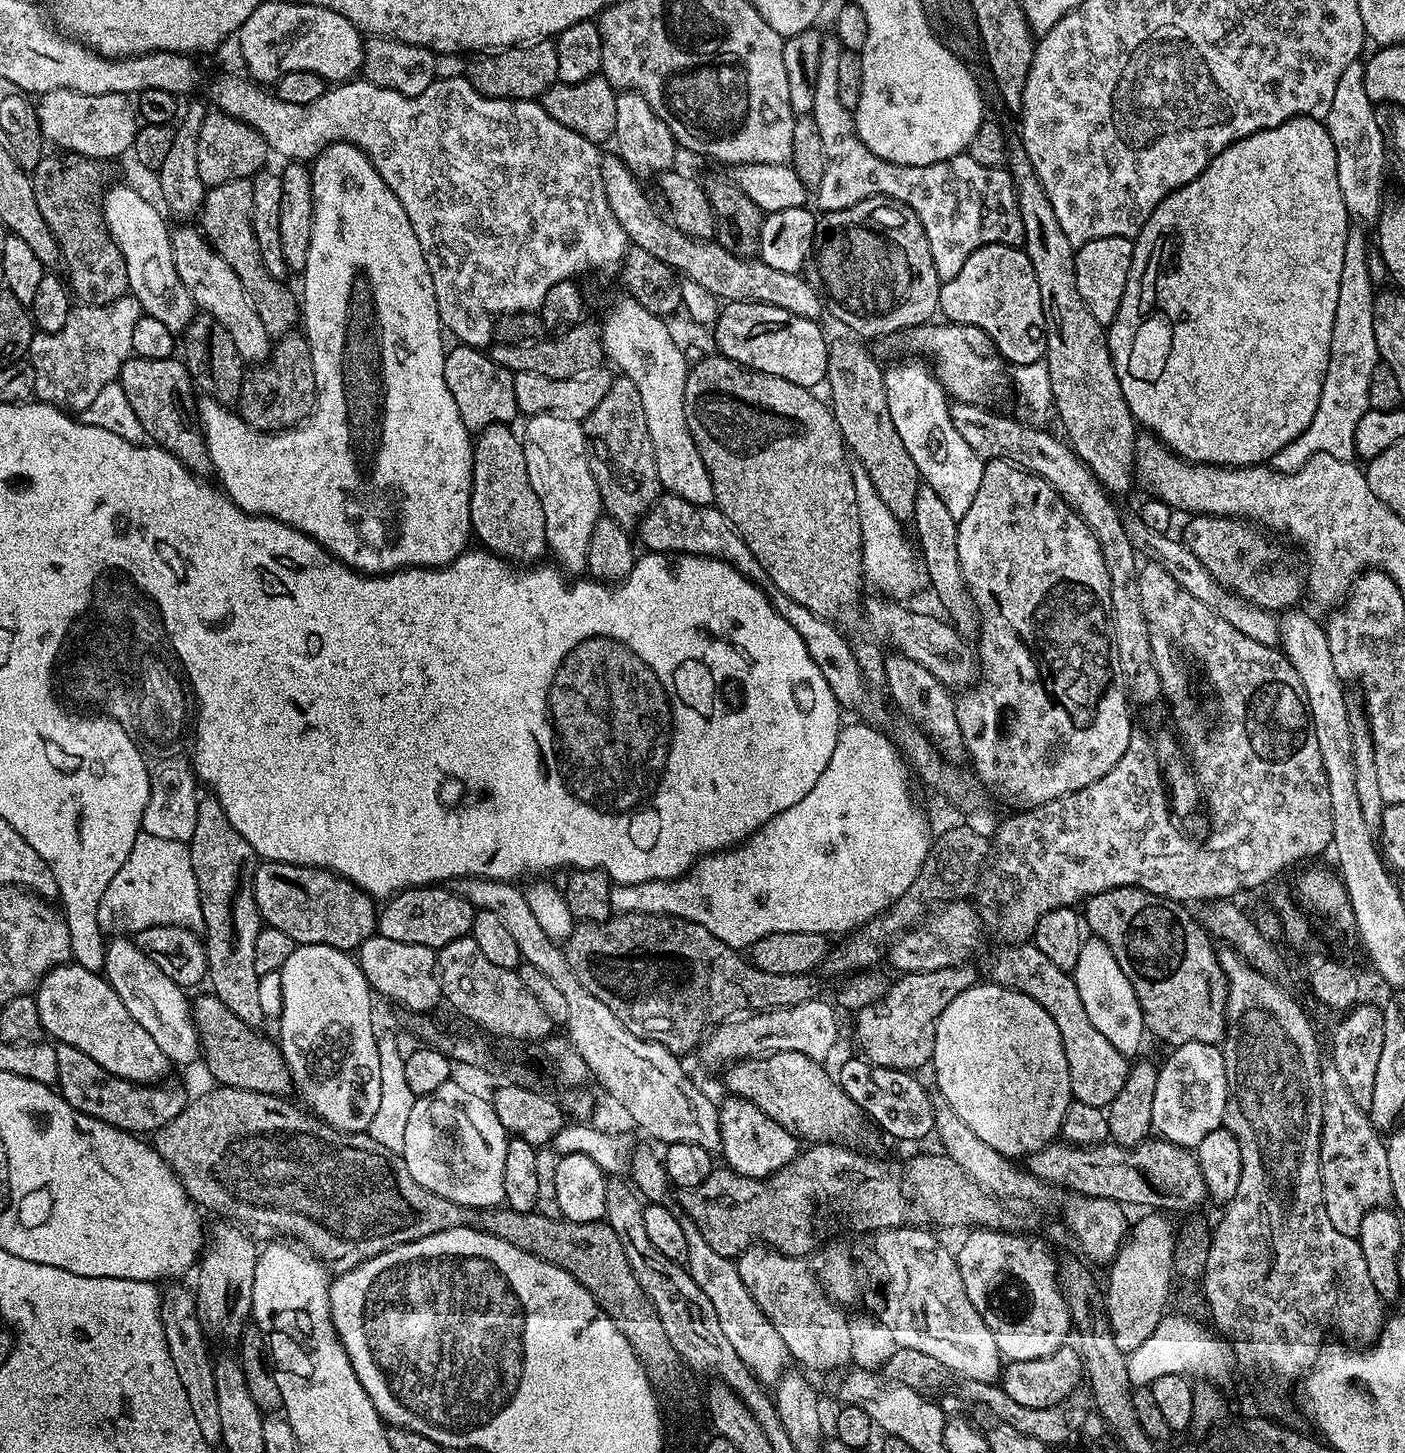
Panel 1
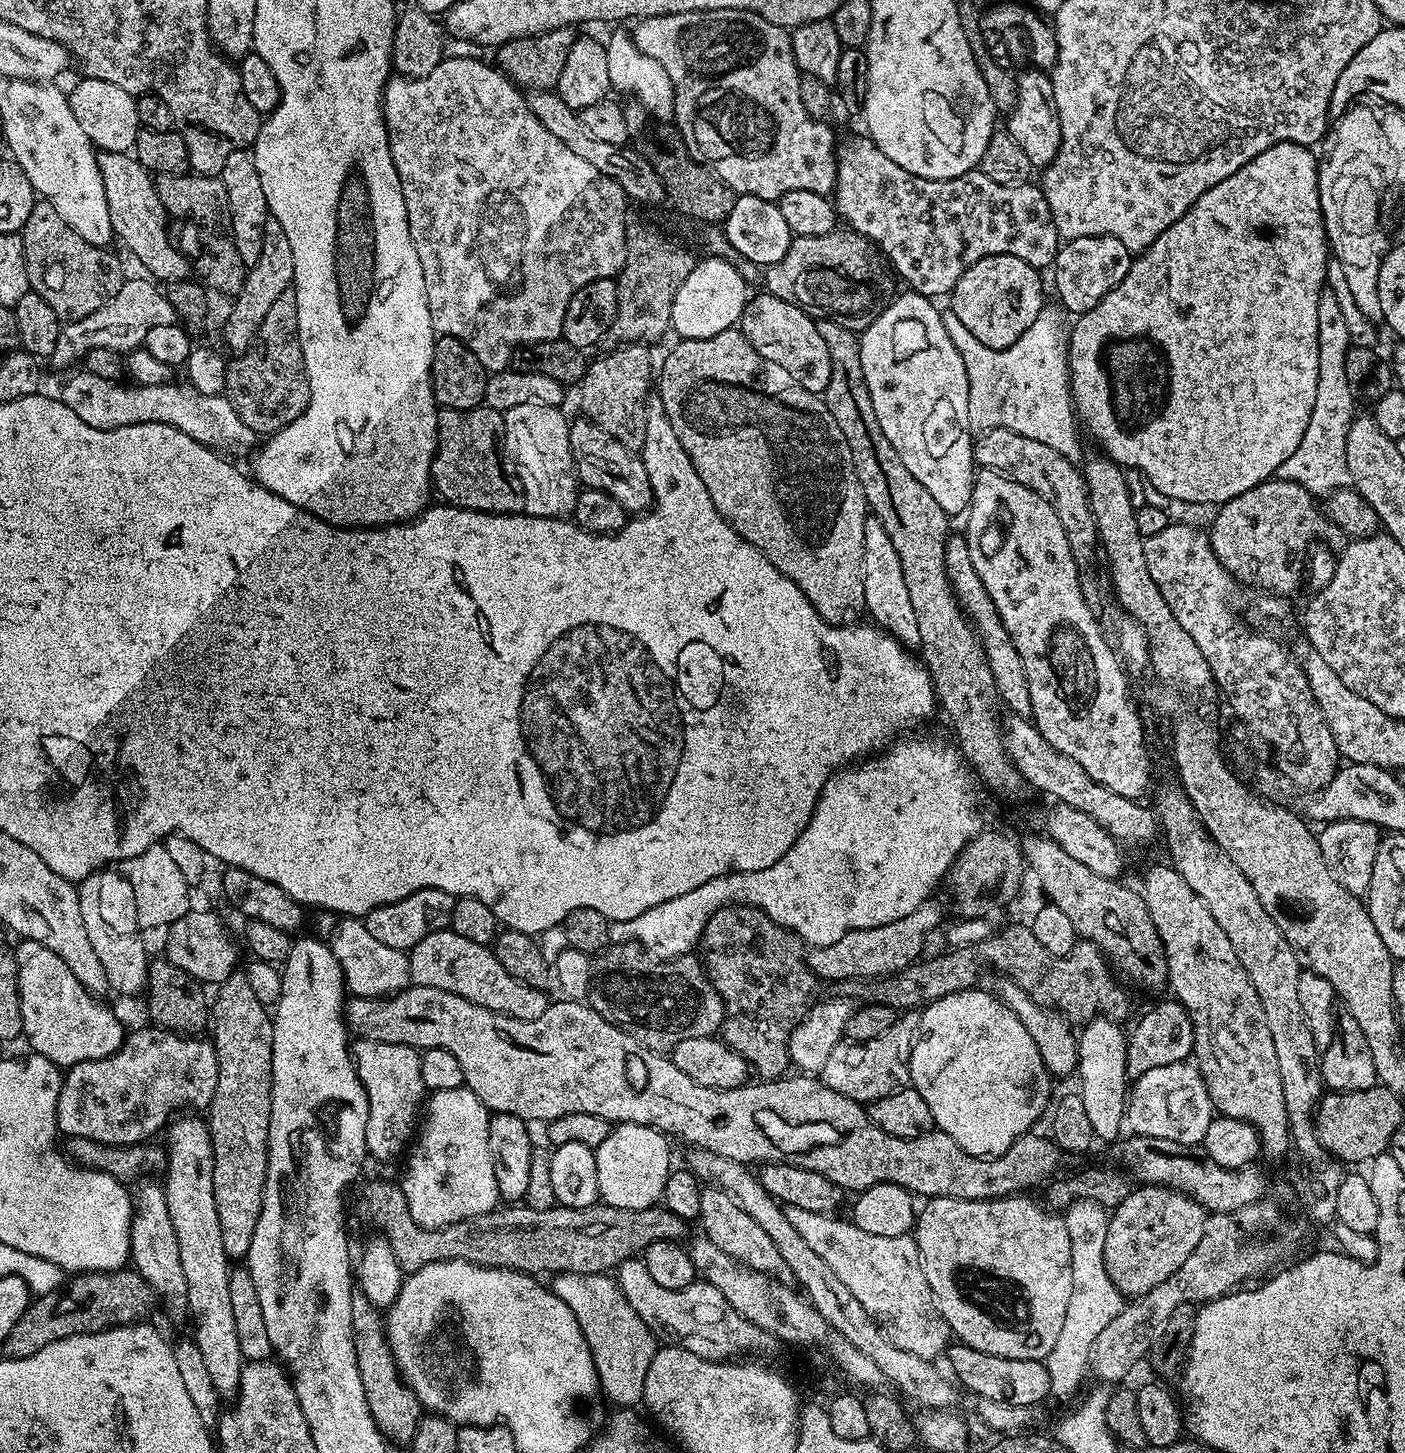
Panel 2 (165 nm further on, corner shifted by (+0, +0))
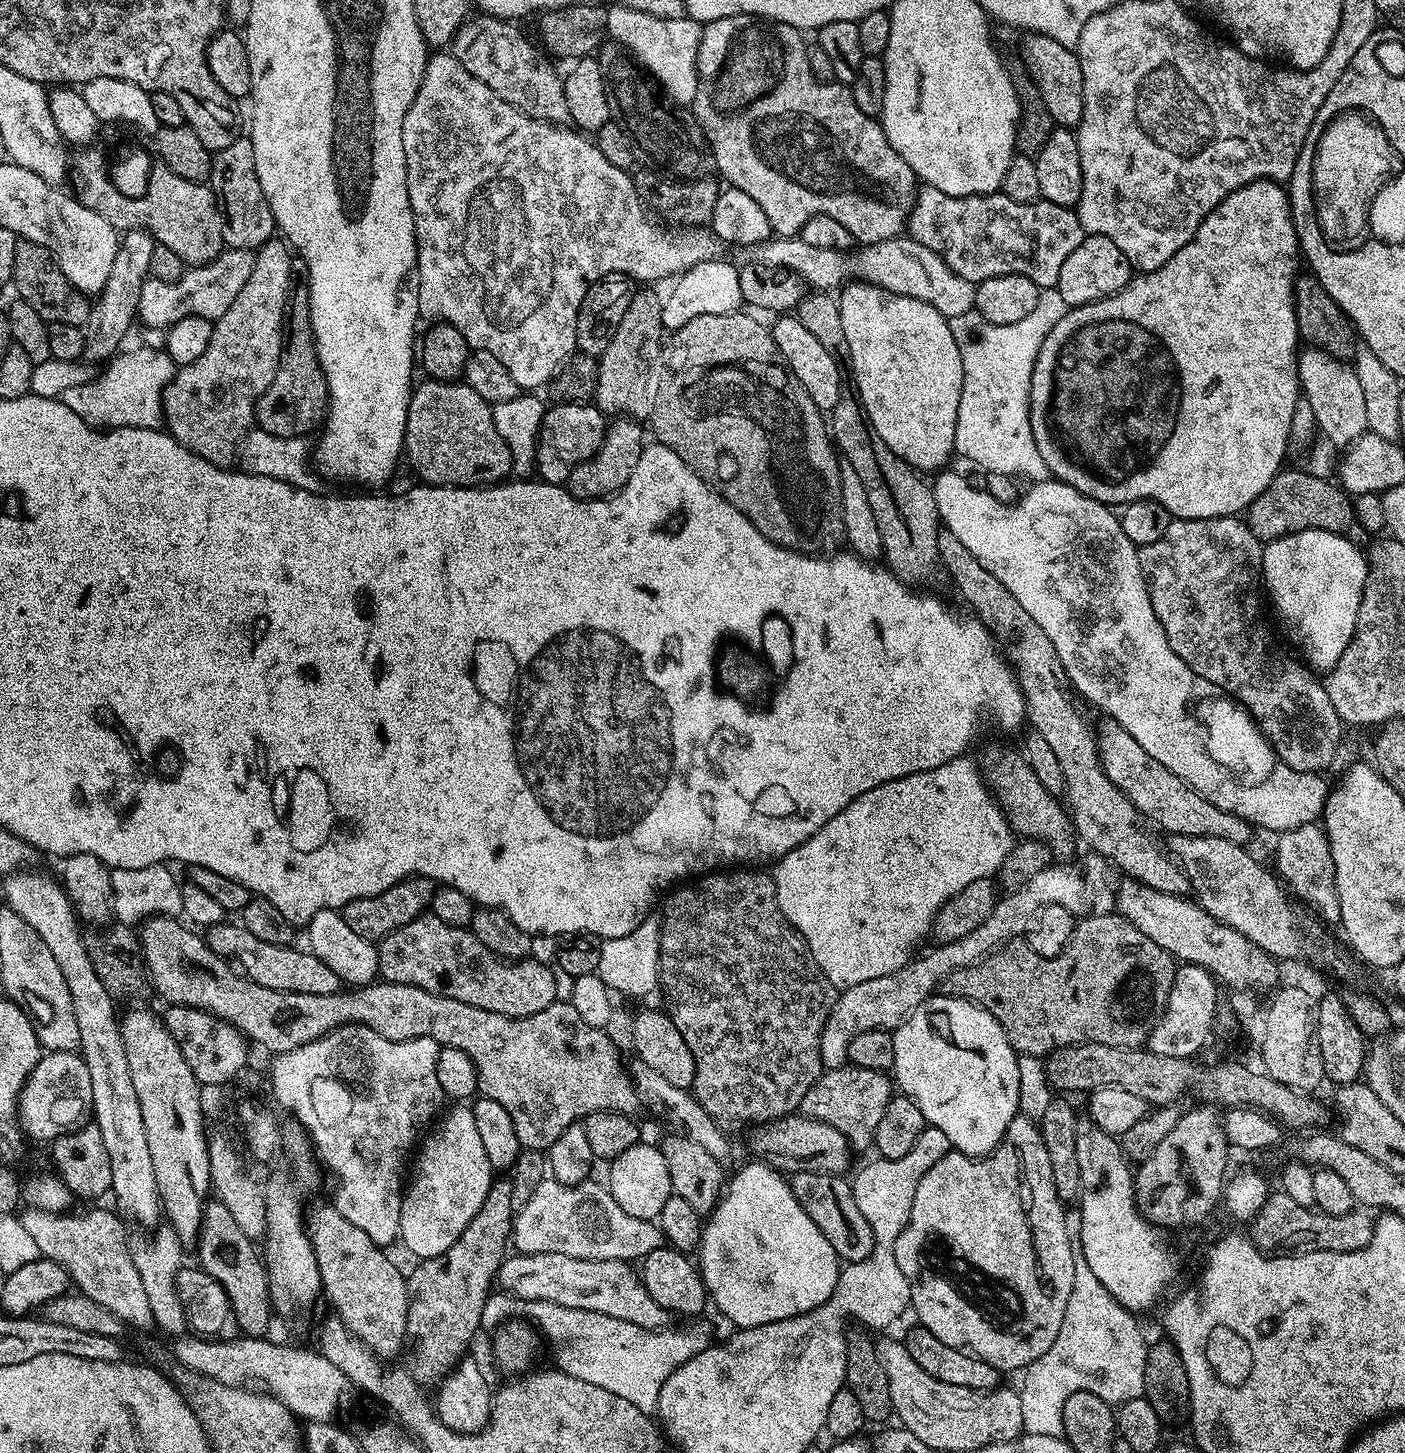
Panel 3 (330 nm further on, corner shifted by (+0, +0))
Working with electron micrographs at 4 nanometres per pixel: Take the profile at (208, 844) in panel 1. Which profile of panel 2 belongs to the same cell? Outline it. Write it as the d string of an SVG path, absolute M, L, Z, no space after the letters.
M233 971L232 975L219 985L216 1001L210 1004L210 1020L214 1027L210 1036L216 1046L218 1058L218 1086L214 1090L212 1103L206 1109L208 1133L212 1139L212 1177L214 1178L214 1206L218 1210L218 1226L222 1228L222 1246L229 1258L247 1257L254 1230L262 1210L264 1197L264 1179L268 1173L268 1148L263 1142L248 1144L230 1144L228 1141L236 1136L238 1139L250 1139L253 1128L263 1131L267 1127L272 1109L272 1047L274 1046L273 1017L269 1009L254 995L247 975L243 971Z

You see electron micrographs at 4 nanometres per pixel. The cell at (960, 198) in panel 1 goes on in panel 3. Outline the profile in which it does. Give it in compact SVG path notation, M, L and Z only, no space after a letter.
M927 186L916 193L916 205L908 216L906 232L913 240L922 242L922 246L941 253L946 266L950 266L954 274L962 274L962 278L974 285L1002 274L1022 274L1042 290L1056 286L1058 274L1062 274L1062 262L1066 262L1066 258L1078 250L1086 235L1072 208L1051 204L1043 198L1019 204L1017 200L1004 195L1003 191L987 196L951 196Z

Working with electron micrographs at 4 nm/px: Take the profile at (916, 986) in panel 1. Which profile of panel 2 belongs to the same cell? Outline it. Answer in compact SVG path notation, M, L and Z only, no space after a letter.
M910 1015L896 1018L888 1029L872 1040L844 1042L840 1047L830 1050L830 1058L826 1058L822 1073L824 1085L830 1090L838 1090L838 1094L846 1094L846 1098L861 1102L877 1100L905 1087L910 1080L908 1063L918 1035L917 1017Z

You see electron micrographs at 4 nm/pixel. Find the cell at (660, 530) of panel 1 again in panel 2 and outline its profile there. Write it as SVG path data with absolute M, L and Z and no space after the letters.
M587 418L579 419L573 419L569 426L570 450L573 452L579 483L584 488L597 488L610 494L610 498L614 498L614 502L618 502L618 506L622 506L625 513L643 514L649 511L654 501L643 459L637 458L628 448L622 446L622 442L606 434L602 426Z

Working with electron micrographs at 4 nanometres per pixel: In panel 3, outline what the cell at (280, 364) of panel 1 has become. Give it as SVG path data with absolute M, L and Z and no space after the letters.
M293 259L292 275L294 283L288 297L288 310L284 314L284 348L280 351L274 382L270 382L256 404L255 418L259 428L282 438L307 437L308 432L315 433L323 425L324 417L328 415L328 383L316 353L308 305L308 263Z

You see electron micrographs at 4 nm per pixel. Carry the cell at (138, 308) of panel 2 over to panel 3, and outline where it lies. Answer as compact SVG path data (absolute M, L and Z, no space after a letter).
M228 248L208 264L189 267L177 281L162 282L149 278L142 286L139 319L147 327L167 330L178 318L206 318L215 321L230 310L242 286L246 286L254 270L255 251L251 248Z

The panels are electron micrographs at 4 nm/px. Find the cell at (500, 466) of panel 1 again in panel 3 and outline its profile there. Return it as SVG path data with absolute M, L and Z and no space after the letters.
M424 378L413 387L412 397L408 403L408 421L406 422L406 434L404 435L403 455L406 457L406 464L413 468L418 475L421 476L423 483L428 486L447 486L449 488L482 488L507 481L513 475L511 452L507 448L507 444L502 440L502 436L498 434L498 429L494 426L494 414L492 413L493 405L486 402L486 398L482 398L482 394L478 394L478 390L474 390L466 382L457 382L455 380L433 380Z

